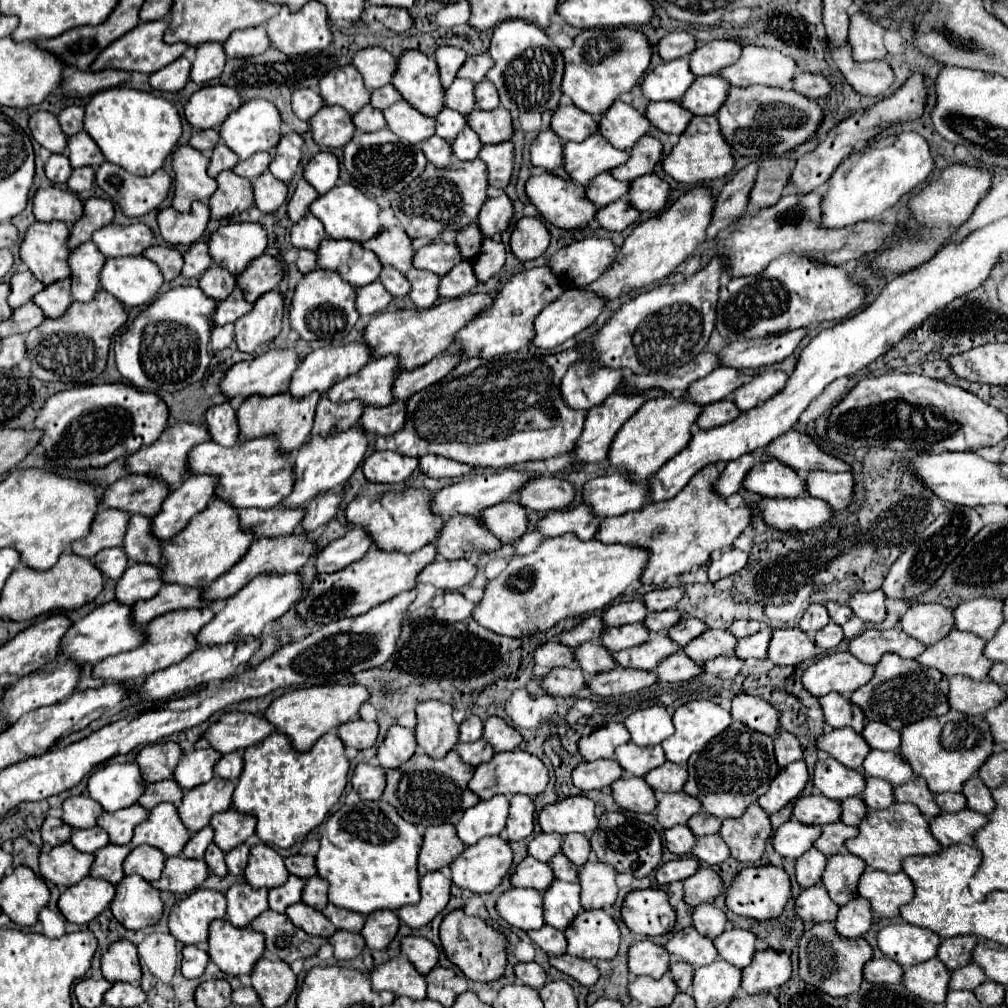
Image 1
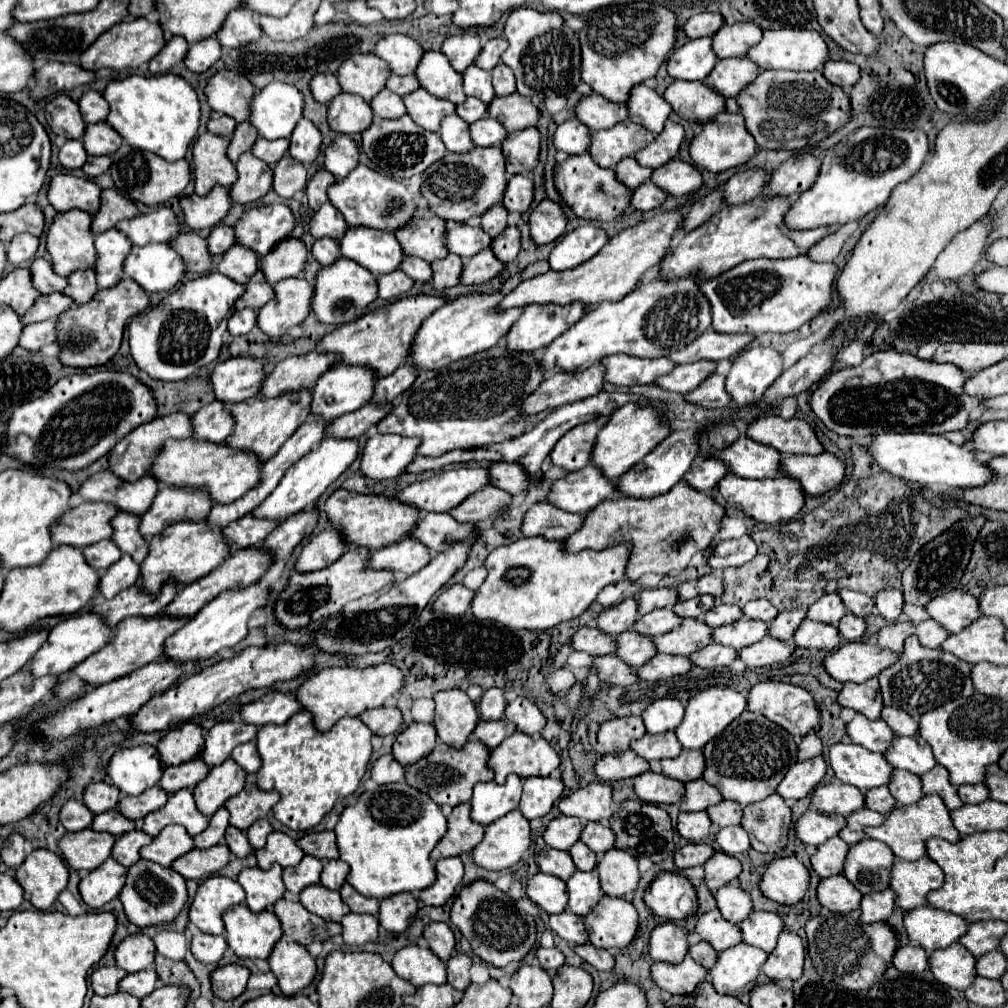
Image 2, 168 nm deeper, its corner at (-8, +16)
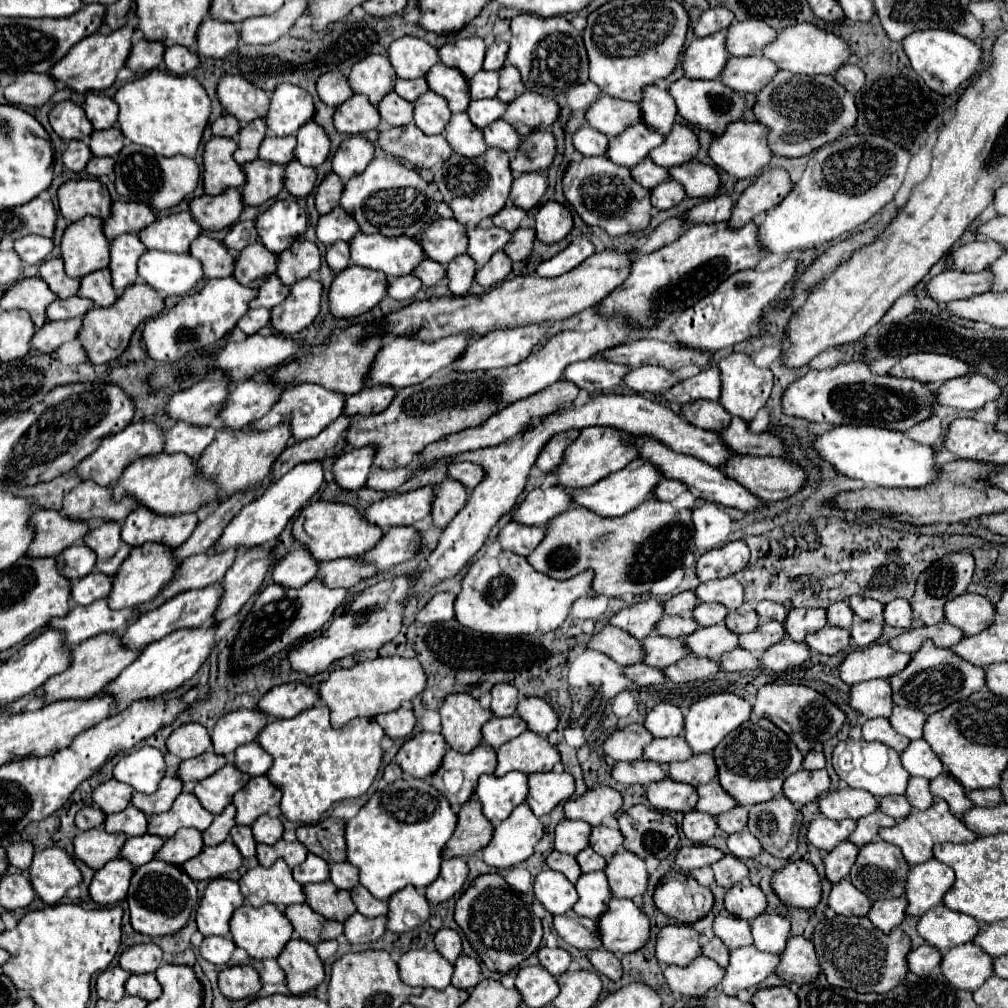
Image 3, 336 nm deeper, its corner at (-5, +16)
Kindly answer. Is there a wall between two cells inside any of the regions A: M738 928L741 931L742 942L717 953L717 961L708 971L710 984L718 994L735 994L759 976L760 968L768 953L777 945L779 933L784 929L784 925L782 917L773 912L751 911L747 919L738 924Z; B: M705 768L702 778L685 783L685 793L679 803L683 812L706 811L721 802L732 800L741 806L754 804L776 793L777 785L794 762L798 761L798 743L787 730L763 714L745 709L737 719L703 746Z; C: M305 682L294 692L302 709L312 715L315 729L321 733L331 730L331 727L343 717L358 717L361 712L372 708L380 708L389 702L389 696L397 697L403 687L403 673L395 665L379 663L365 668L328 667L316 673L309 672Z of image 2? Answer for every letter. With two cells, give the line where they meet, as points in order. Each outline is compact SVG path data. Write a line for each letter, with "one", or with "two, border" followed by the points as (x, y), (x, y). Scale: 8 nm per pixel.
A: two, border (742, 942), (745, 941), (750, 945), (763, 949), (767, 953)
B: two, border (701, 778), (710, 783), (723, 799)
C: one

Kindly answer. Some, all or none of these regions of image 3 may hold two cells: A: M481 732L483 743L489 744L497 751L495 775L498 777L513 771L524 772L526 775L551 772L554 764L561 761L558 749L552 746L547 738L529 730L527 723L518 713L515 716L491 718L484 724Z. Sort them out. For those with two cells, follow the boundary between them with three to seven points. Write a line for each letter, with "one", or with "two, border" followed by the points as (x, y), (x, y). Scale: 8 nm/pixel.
A: two, border (527, 729), (512, 737), (497, 751)

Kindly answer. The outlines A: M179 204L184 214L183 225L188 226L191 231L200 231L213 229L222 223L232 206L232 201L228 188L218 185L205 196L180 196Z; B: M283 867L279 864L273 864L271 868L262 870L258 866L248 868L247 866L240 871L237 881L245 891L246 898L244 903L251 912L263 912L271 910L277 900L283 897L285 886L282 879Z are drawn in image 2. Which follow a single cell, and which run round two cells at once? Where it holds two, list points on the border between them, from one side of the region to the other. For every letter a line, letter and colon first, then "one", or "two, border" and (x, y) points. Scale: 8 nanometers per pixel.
A: one
B: one

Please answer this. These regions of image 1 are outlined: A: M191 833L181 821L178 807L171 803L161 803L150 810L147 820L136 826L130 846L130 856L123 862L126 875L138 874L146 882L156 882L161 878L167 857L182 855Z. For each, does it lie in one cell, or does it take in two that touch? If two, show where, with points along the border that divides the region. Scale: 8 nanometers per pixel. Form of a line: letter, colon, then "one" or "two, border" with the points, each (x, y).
A: two, border (132, 848), (143, 844), (153, 845), (166, 857)

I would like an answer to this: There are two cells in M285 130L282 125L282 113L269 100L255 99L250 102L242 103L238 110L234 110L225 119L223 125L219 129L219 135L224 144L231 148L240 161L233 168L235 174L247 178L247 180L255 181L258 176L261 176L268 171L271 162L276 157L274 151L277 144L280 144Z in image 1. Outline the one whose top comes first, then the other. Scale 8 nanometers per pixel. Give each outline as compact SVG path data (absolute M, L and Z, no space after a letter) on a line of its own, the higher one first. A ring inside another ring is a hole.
M255 99L242 103L238 110L234 110L225 119L219 129L219 135L224 144L231 148L240 160L246 160L251 155L262 151L274 151L277 144L280 144L285 130L282 125L282 113L269 100Z
M275 151L258 152L246 158L246 160L240 160L232 170L235 174L247 178L252 183L258 176L268 171L275 157Z

